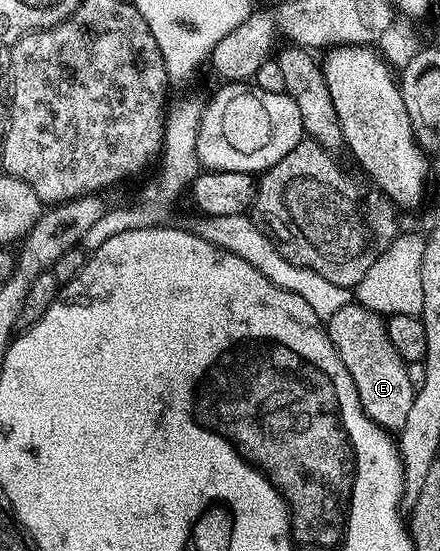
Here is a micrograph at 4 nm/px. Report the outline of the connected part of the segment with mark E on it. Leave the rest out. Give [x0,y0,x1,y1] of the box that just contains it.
[328,304,416,432]

